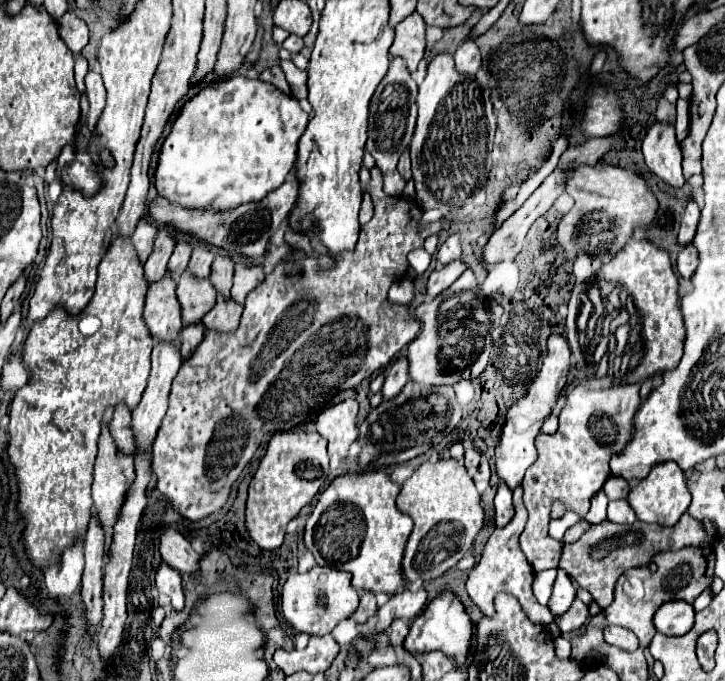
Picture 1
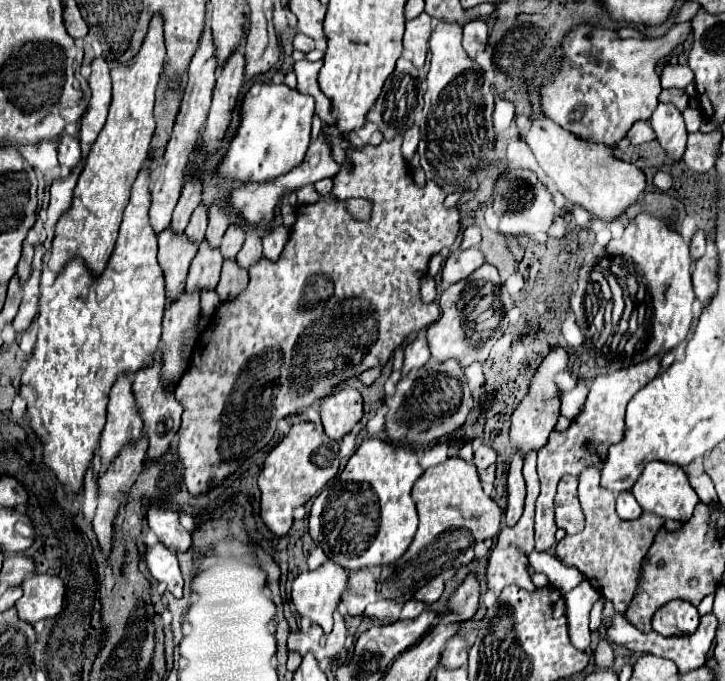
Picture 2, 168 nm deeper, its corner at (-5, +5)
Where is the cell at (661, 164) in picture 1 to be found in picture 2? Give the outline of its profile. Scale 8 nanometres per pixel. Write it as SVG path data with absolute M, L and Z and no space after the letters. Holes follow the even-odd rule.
M659 103L657 109L653 111L649 123L657 135L661 149L673 161L681 161L685 147L687 147L687 131L685 131L683 115L679 113L679 109L675 109L675 105Z

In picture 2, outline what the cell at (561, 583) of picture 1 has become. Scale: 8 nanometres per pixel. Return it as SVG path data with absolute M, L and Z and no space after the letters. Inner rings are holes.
M585 579L575 589L563 595L567 605L567 625L569 625L569 637L575 649L585 651L589 647L589 611L593 603L601 599L601 593L591 587L591 583Z

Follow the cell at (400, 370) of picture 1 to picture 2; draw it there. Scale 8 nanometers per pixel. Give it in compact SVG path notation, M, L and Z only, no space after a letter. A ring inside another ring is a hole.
M419 331L407 345L405 345L405 361L401 367L401 375L405 377L411 369L419 369L427 363L429 359L429 347L427 347L427 339L425 333Z

